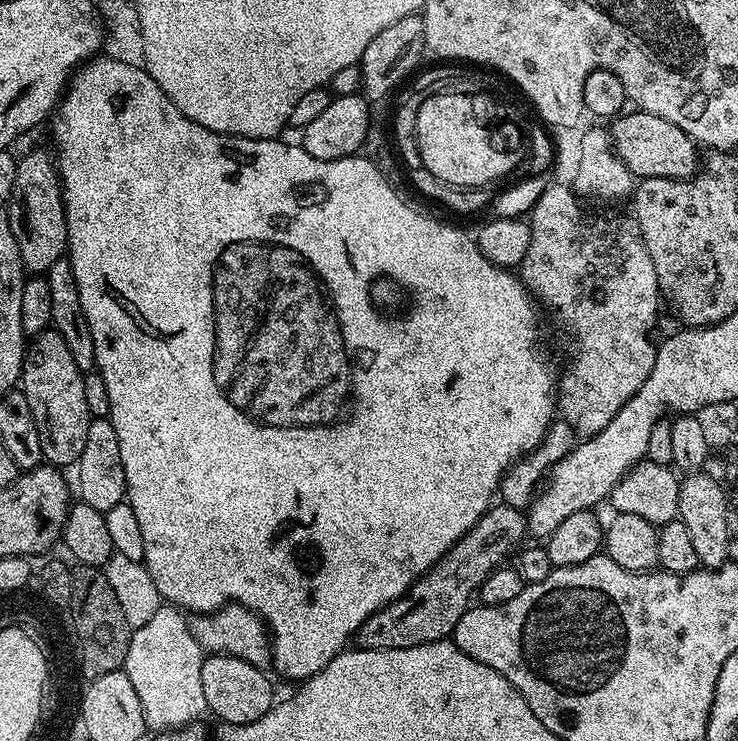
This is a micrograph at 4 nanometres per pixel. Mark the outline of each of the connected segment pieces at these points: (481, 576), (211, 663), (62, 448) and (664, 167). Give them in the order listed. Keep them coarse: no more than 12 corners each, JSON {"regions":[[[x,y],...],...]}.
{"regions":[[[493,503],[429,572],[362,622],[355,643],[449,639],[482,582],[526,540]],[[205,655],[199,695],[225,724],[272,709],[268,672]],[[49,326],[27,341],[18,388],[44,460],[75,465],[94,418],[84,377]],[[658,114],[615,117],[610,141],[633,177],[687,180],[698,145]]]}

